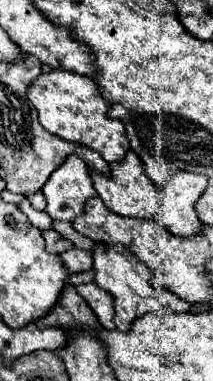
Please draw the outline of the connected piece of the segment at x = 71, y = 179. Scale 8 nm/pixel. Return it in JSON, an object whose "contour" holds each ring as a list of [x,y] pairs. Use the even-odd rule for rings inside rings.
{"contour":[[[70,154],[66,162],[50,174],[42,194],[46,196],[46,212],[50,218],[72,222],[84,212],[84,202],[96,196],[96,190],[90,180],[88,166],[76,158],[76,154]]]}

